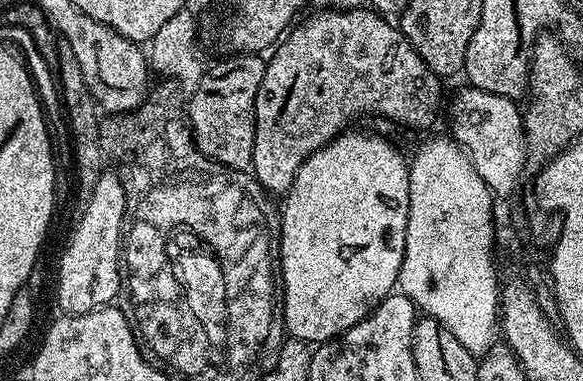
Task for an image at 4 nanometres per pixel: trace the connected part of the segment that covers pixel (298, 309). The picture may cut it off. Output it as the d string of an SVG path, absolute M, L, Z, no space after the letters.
M343 132L333 138L327 146L317 150L296 172L294 183L284 195L280 206L282 219L282 241L280 243L280 273L282 275L283 320L285 333L292 338L299 338L307 344L321 344L337 338L360 320L364 320L373 310L392 293L395 293L400 276L400 264L404 260L404 240L408 228L408 192L410 191L410 168L407 155L402 155L392 143L378 134L350 134Z

